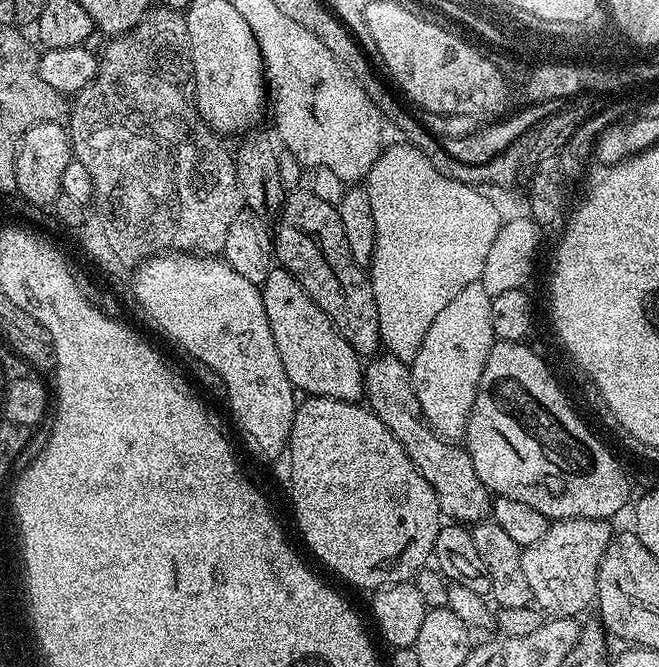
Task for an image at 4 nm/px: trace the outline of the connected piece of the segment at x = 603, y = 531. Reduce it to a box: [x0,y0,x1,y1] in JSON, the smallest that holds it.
[522,520,614,618]

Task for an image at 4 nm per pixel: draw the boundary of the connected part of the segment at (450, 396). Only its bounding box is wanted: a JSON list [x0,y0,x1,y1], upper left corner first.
[410,282,494,442]

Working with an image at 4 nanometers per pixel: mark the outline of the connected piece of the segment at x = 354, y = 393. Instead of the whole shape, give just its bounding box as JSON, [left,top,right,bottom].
[260,267,364,401]

